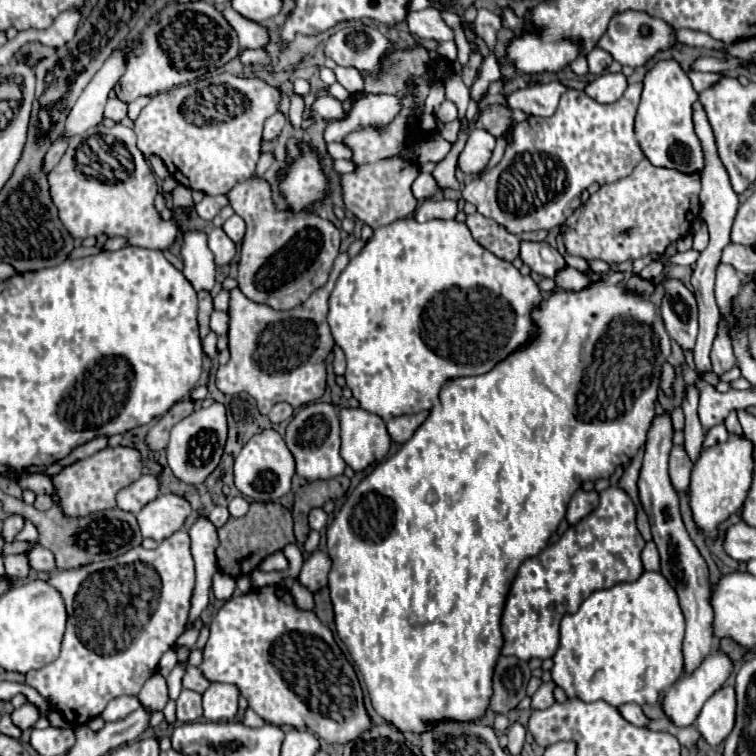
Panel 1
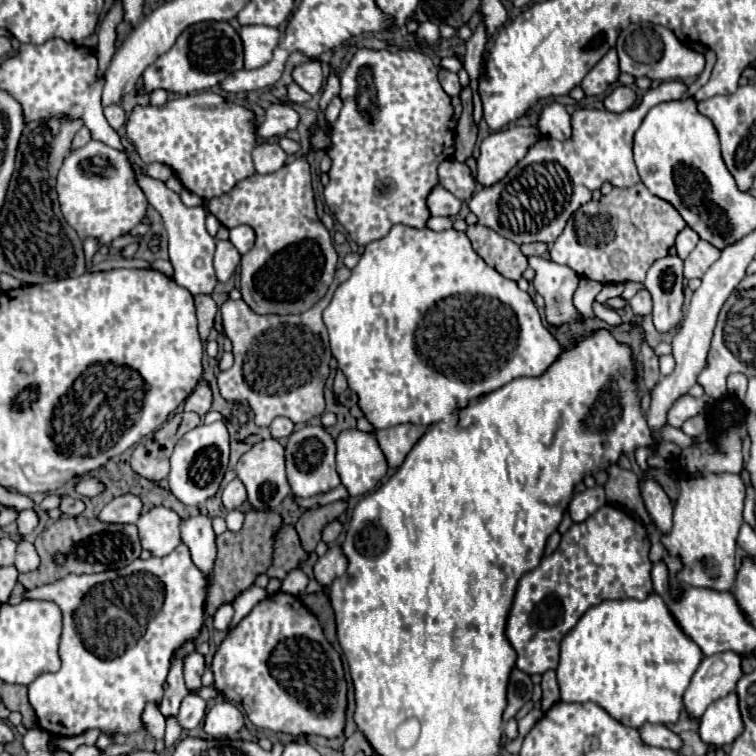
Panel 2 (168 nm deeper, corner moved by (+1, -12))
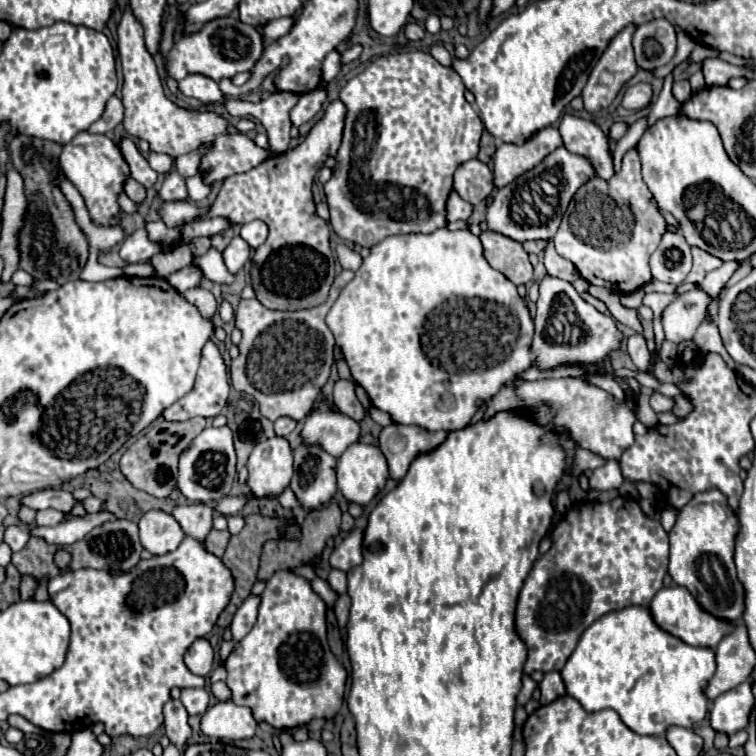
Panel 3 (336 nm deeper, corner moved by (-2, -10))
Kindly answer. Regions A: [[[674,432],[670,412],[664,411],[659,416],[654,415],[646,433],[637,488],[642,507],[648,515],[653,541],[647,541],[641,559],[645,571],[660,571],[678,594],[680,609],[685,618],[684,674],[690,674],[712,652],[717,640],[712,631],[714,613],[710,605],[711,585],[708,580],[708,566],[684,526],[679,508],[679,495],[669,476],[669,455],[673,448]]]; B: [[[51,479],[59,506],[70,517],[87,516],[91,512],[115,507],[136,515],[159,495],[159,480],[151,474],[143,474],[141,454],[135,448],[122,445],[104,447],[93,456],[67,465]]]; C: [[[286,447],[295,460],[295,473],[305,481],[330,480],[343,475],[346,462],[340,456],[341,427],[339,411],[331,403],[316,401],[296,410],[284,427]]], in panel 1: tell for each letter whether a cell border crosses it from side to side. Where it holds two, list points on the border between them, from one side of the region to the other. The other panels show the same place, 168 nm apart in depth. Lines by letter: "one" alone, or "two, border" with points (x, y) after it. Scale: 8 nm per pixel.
A: two, border (653, 540), (659, 555), (660, 570)
B: two, border (142, 473), (115, 494), (114, 503), (116, 506)
C: one

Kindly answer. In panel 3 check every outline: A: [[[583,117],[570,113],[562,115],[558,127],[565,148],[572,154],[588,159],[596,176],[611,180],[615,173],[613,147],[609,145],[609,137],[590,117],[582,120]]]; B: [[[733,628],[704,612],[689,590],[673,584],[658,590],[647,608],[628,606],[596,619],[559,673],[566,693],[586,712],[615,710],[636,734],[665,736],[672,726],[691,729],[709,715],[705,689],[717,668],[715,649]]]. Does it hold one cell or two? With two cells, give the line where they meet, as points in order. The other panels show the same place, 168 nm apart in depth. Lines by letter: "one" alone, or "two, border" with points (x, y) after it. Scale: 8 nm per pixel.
A: one
B: two, border (647, 607), (651, 618), (665, 631), (691, 645), (709, 646), (714, 649)

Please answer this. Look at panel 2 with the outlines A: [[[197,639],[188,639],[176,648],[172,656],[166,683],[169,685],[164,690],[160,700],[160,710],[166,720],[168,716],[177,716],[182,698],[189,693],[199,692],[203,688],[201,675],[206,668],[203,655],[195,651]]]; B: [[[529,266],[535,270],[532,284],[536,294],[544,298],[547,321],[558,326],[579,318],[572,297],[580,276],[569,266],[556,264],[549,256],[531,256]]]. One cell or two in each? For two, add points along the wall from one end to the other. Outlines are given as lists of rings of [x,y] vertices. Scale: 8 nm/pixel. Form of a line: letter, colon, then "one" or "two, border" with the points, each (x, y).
A: two, border (194, 651), (183, 661), (183, 681), (190, 692)
B: one

